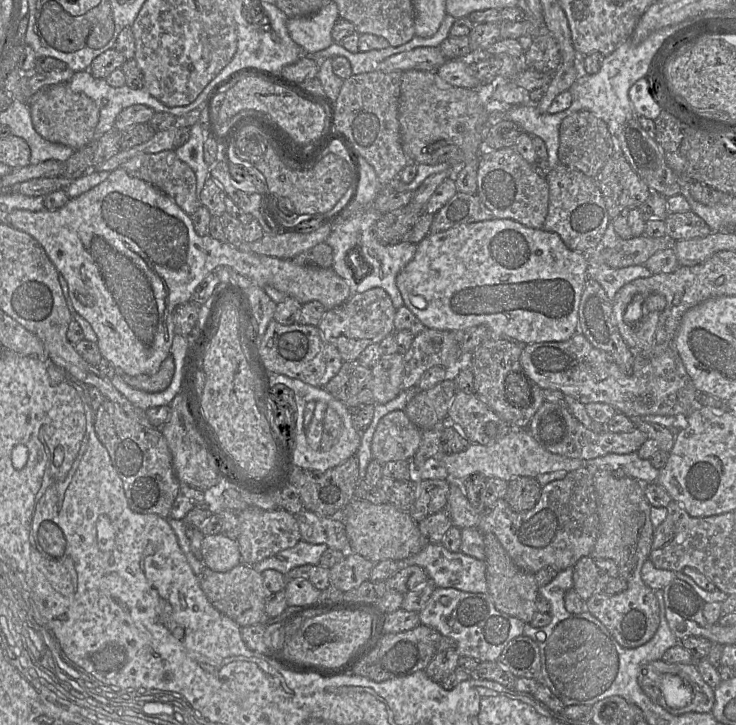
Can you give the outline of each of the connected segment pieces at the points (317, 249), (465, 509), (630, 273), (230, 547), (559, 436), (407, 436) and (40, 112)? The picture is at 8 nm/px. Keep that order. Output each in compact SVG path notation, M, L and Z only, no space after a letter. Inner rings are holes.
M439 163L435 165L418 164L417 174L409 183L405 184L400 180L400 174L389 184L383 185L380 193L372 202L372 207L366 210L360 216L354 216L347 220L338 220L332 224L332 231L326 242L317 244L316 246L298 254L292 261L301 266L311 266L320 268L333 268L334 271L346 282L350 287L350 296L363 293L371 288L383 288L391 297L393 305L396 309L404 306L404 300L401 292L396 284L396 277L400 271L413 259L417 250L417 244L413 244L408 240L404 240L395 245L383 245L374 235L374 229L377 222L384 215L382 208L384 204L397 192L415 191L423 183L423 181L432 174L449 169L450 165ZM349 254L359 254L366 264L366 268L361 266L354 269L349 262Z
M451 483L446 510L448 511L452 524L460 529L477 528L483 512L474 507L467 499L459 483Z
M599 264L589 266L587 269L587 278L597 281L611 301L625 284L639 278L648 278L651 275L653 275L652 272L645 265L611 268L605 264Z
M223 534L207 535L201 543L201 558L216 572L226 572L241 563L238 542Z
M544 401L532 417L527 428L536 442L545 450L568 458L590 460L606 454L630 454L637 452L648 439L647 435L635 428L631 432L594 432L579 422L564 406Z
M403 410L381 418L371 443L373 459L384 465L390 461L411 461L422 439L422 431Z
M67 84L42 89L30 97L30 114L35 130L46 140L80 149L95 139L99 108L84 93L73 92Z

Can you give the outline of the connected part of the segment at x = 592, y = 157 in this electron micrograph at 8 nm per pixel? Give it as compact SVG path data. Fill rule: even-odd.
M577 111L566 116L560 126L558 156L560 163L594 178L614 152L612 136L604 121L589 111Z

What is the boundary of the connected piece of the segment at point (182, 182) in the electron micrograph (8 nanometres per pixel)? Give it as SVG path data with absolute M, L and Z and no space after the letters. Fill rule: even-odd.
M175 150L158 153L142 153L124 162L119 168L130 176L150 183L169 196L185 213L191 216L200 206L196 192L196 176L191 167L179 159Z

